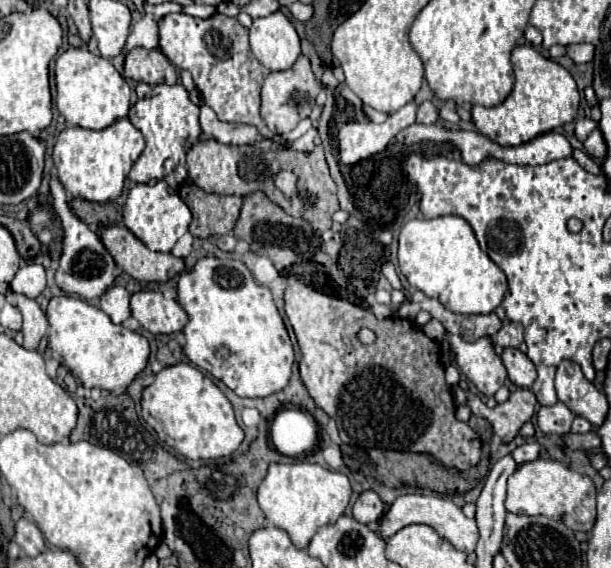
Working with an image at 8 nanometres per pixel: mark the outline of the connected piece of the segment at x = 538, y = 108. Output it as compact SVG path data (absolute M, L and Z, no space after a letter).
M518 45L512 51L512 67L514 67L514 87L504 103L496 107L472 105L470 115L474 127L496 141L498 145L522 145L542 133L548 133L568 121L572 121L578 113L578 87L572 75L556 61L540 55L532 45Z

